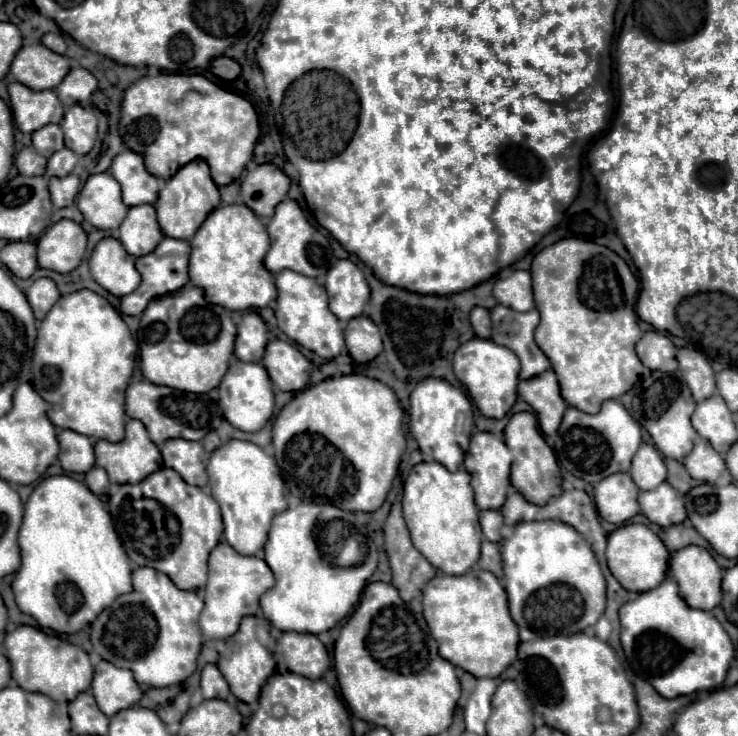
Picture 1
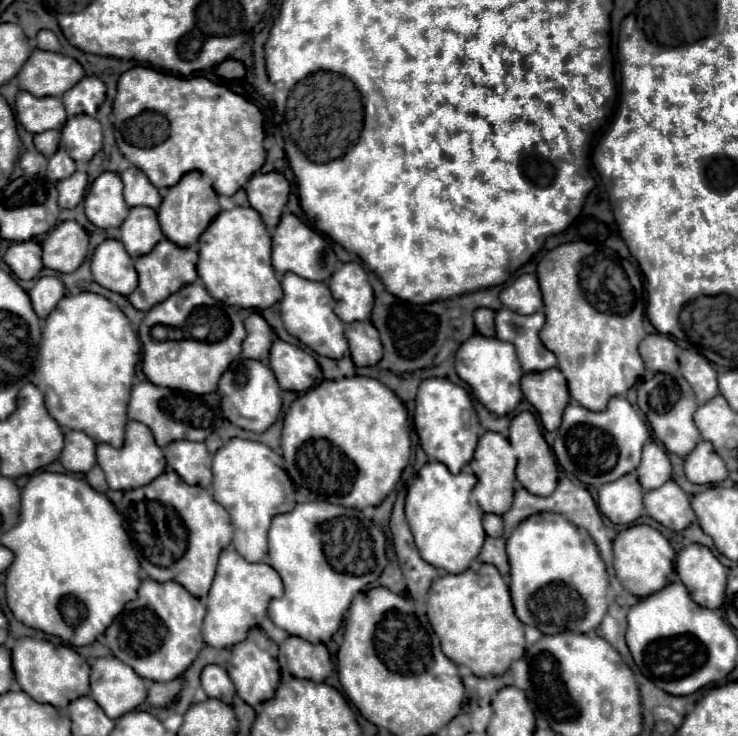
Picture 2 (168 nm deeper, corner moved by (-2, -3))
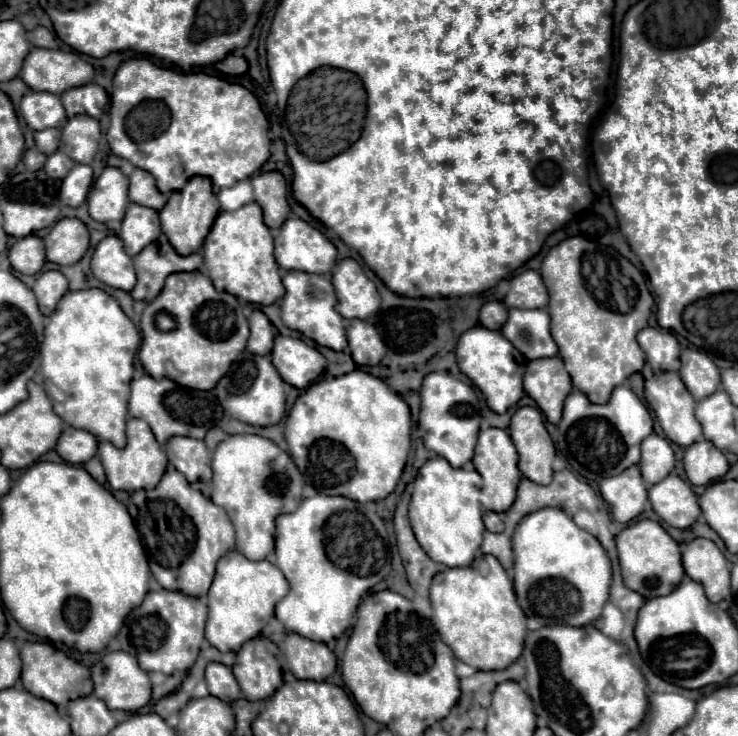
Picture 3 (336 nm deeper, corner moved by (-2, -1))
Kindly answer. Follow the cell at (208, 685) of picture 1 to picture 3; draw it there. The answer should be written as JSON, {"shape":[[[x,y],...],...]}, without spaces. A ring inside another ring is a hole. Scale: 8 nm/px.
{"shape":[[[210,662],[206,666],[206,684],[208,684],[208,692],[224,702],[232,702],[240,696],[238,682],[234,680],[232,670],[224,664]]]}

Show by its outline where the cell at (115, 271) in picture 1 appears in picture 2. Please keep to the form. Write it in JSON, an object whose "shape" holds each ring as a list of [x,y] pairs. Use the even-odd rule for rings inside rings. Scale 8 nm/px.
{"shape":[[[104,240],[92,256],[92,276],[94,280],[118,294],[132,294],[138,286],[138,274],[134,270],[132,258],[120,240]]]}

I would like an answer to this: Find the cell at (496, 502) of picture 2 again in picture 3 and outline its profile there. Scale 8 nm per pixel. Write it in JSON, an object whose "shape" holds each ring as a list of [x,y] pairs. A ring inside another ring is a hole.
{"shape":[[[500,428],[482,430],[480,436],[478,436],[478,444],[476,444],[472,464],[478,470],[478,474],[482,476],[480,504],[484,506],[484,510],[506,512],[512,506],[514,498],[516,498],[516,488],[518,488],[518,482],[520,482],[518,454],[516,454],[516,448],[514,448],[508,432],[500,430]]]}

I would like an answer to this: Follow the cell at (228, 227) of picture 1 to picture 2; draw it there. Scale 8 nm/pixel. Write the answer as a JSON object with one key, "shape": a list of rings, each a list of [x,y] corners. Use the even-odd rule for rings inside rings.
{"shape":[[[236,206],[214,218],[200,238],[198,276],[214,298],[240,308],[270,308],[282,298],[280,282],[270,264],[270,234],[254,208]]]}

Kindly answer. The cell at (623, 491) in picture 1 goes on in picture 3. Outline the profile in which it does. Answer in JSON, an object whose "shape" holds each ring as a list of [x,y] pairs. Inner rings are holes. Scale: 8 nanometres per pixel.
{"shape":[[[636,466],[626,468],[626,472],[620,472],[618,476],[604,478],[600,494],[610,504],[616,522],[630,522],[646,504],[646,484]]]}

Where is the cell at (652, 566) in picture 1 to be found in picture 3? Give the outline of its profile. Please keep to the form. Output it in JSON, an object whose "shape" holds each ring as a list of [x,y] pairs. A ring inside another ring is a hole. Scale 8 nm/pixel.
{"shape":[[[640,520],[640,522],[634,522],[628,528],[624,528],[616,536],[616,548],[618,548],[620,572],[622,572],[624,584],[630,590],[642,594],[644,598],[670,594],[680,584],[680,580],[684,576],[678,544],[654,520]]]}

